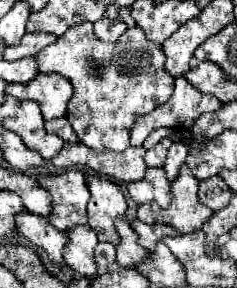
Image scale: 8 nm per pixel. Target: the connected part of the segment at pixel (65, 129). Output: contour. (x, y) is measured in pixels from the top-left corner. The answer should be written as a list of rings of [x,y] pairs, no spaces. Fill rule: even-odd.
[[[66,116],[46,122],[46,130],[48,130],[50,134],[58,134],[64,142],[78,142],[78,136],[76,136],[76,132],[74,132],[74,128],[70,126],[70,122],[68,122]]]

